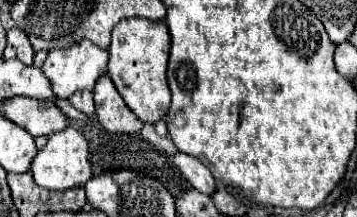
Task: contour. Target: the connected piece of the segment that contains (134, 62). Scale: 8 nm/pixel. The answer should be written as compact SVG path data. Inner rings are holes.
M140 17L122 19L112 31L108 75L116 85L126 105L144 123L160 121L170 107L170 89L166 81L166 65L170 57L170 35L164 21L150 21Z

